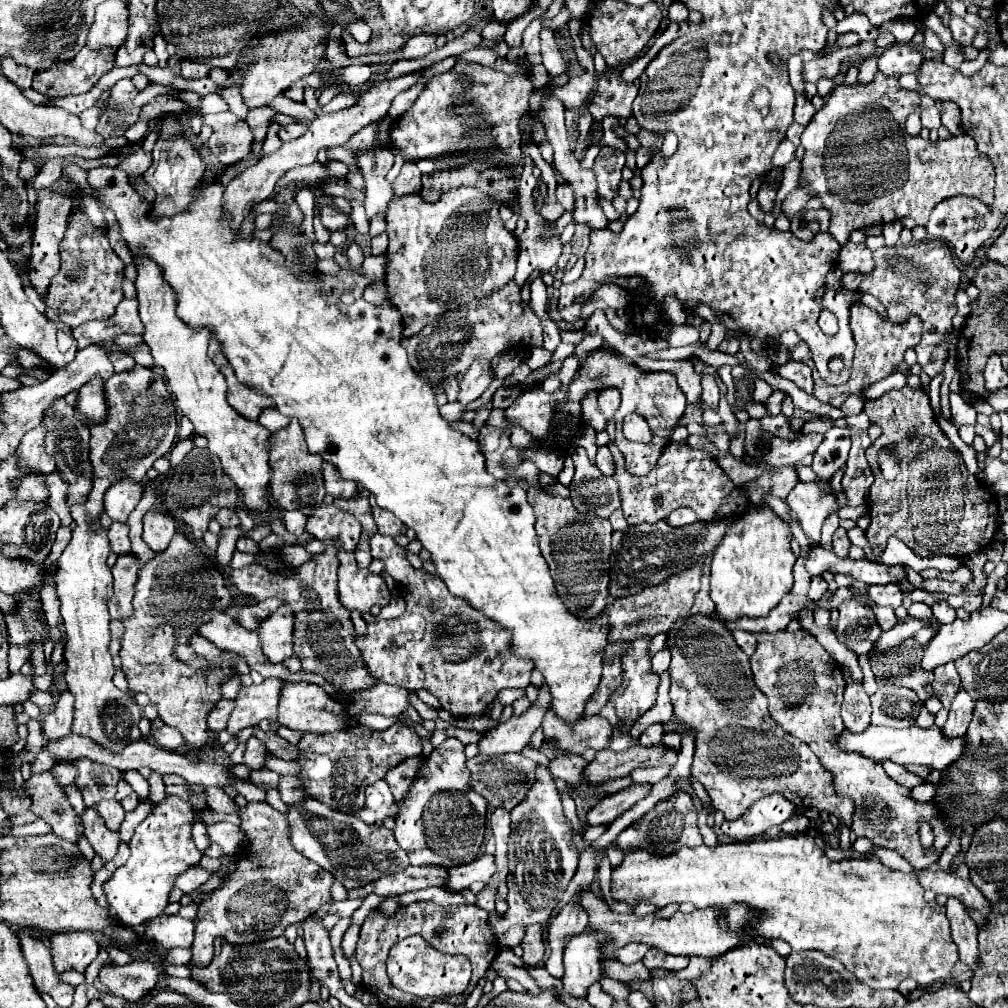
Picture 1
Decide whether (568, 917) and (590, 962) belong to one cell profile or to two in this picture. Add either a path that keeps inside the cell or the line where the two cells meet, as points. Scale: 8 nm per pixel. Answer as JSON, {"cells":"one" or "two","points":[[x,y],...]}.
{"cells":"two","points":[[560,977],[564,976],[565,973],[565,967],[563,964],[565,944],[568,944],[570,939],[578,937],[582,931],[587,930]]}

